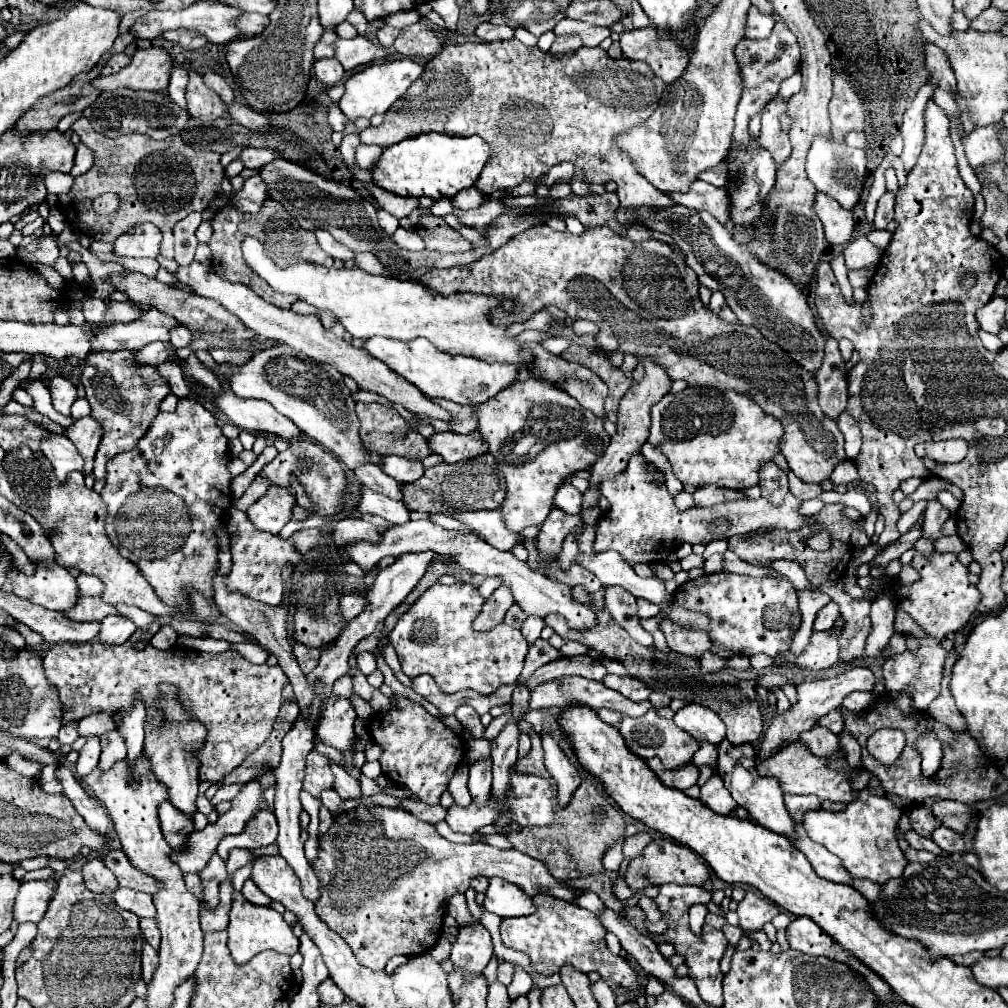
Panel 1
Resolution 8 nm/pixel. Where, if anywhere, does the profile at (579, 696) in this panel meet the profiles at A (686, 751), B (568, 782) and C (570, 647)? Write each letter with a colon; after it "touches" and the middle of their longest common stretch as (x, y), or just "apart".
A: touches (639, 716)
B: apart
C: apart

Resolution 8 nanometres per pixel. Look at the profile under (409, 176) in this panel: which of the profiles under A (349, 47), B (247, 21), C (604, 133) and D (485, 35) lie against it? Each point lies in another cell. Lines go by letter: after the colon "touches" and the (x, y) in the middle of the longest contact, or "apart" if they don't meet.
A: apart
B: apart
C: touches (451, 135)
D: apart

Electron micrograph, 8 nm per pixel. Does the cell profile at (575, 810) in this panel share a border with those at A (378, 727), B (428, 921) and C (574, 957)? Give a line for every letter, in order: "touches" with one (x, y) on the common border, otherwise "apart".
A: apart
B: touches (540, 860)
C: apart

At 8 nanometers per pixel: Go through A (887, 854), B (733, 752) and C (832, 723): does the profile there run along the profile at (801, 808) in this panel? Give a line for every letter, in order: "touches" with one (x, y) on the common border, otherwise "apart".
A: touches (809, 811)
B: touches (787, 809)
C: apart

